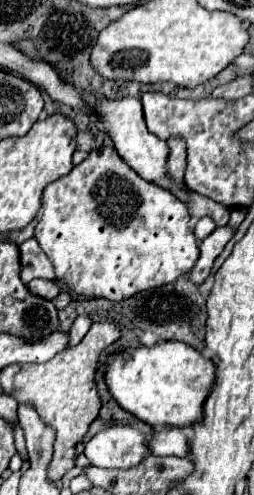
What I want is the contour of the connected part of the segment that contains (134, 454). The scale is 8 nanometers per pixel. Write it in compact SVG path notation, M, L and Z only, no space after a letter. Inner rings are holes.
M112 426L96 434L84 450L86 458L98 468L134 468L148 454L148 438L130 426Z

